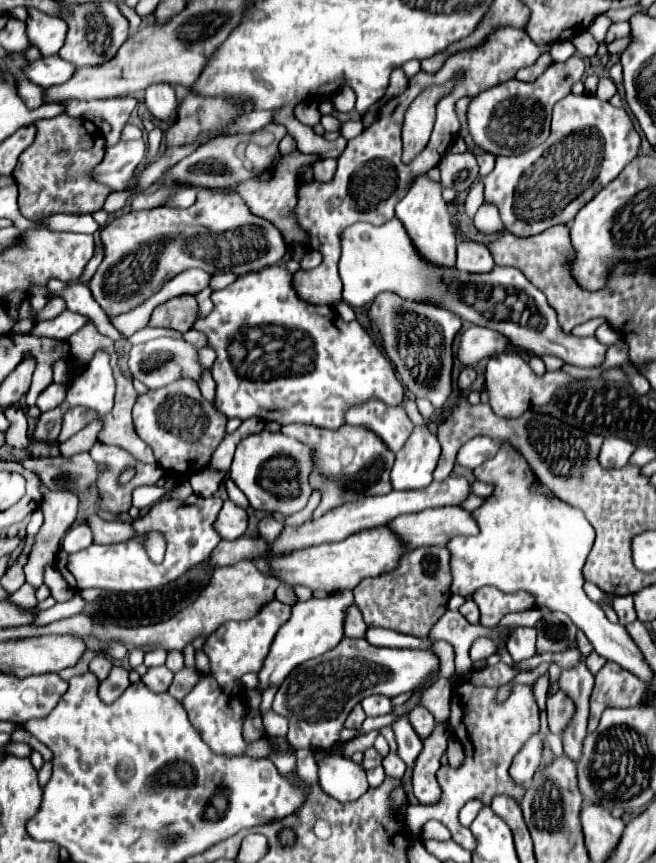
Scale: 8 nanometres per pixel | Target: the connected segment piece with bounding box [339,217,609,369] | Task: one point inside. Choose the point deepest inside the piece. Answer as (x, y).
(375, 259)

